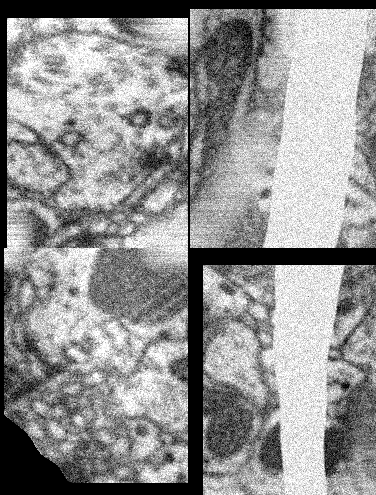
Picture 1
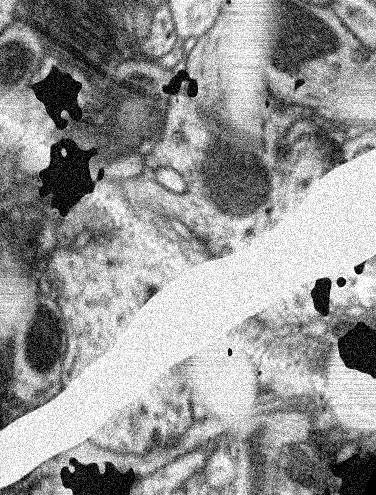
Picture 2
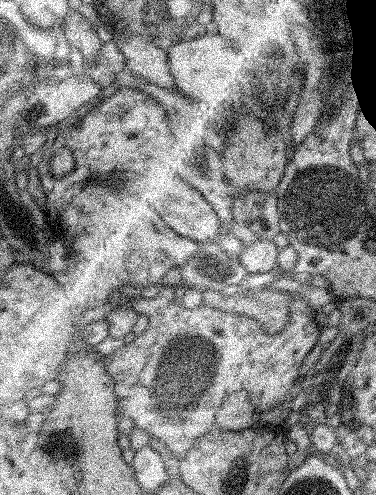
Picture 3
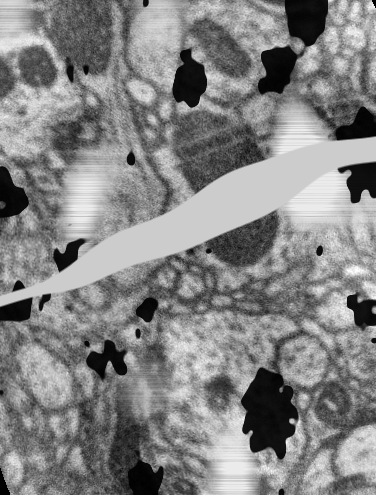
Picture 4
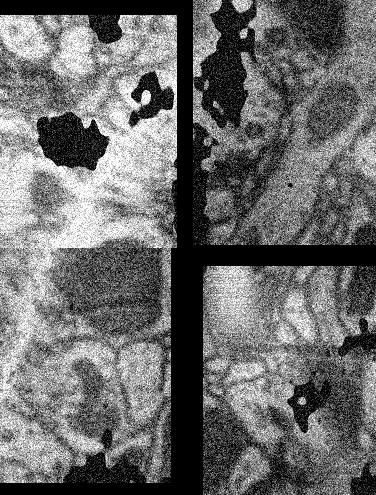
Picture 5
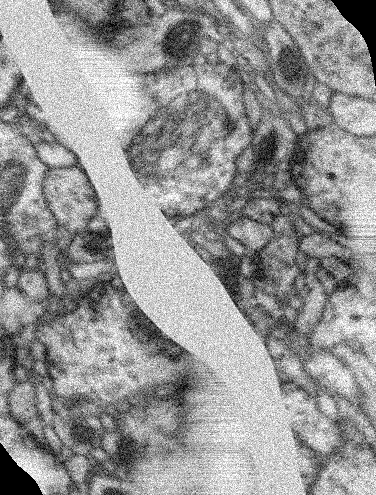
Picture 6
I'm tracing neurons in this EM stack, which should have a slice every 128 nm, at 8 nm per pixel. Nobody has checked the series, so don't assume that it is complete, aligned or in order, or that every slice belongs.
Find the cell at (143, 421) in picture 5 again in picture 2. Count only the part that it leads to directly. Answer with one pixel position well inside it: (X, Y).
(209, 63)

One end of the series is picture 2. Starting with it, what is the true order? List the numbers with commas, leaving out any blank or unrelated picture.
2, 1, 5, 4, 3, 6

